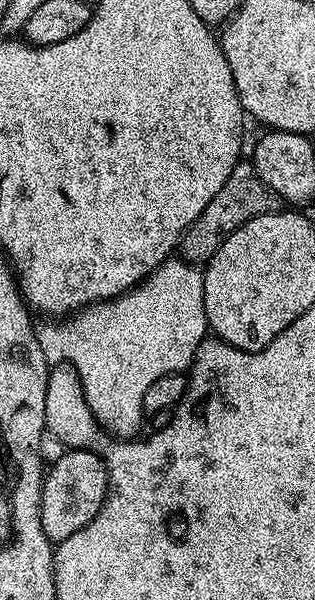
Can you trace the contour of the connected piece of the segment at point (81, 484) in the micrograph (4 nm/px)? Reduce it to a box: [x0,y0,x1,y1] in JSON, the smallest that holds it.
[40,448,106,544]

